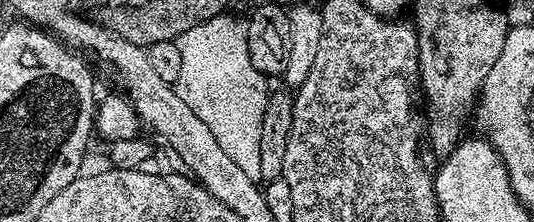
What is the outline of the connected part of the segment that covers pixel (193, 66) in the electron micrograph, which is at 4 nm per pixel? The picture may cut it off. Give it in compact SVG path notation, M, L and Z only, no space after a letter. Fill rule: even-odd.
M231 16L214 17L182 33L177 42L181 51L181 75L173 88L181 99L185 99L193 115L197 115L197 119L201 119L205 127L209 127L209 131L217 139L217 143L221 143L225 155L229 155L233 163L244 167L258 167L261 163L263 116L269 96L268 78L259 73L249 59L246 24Z

